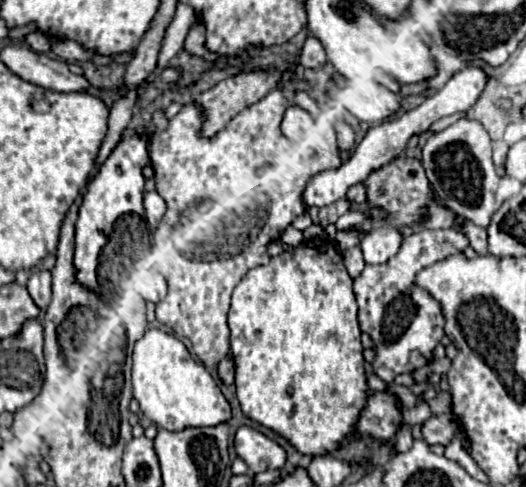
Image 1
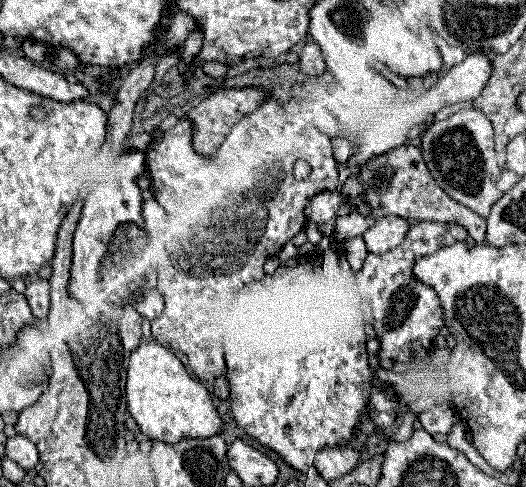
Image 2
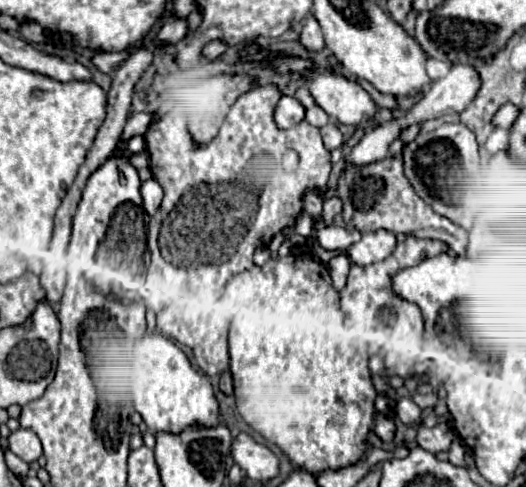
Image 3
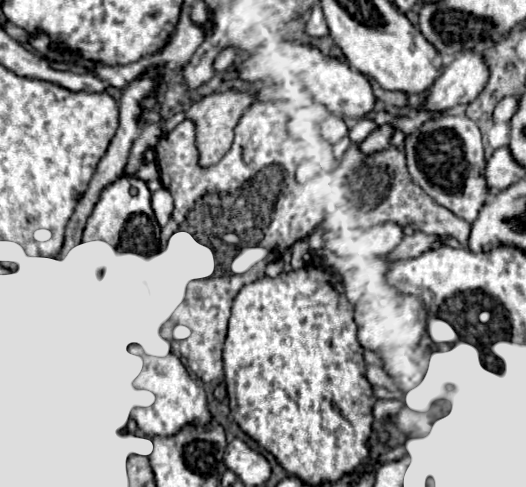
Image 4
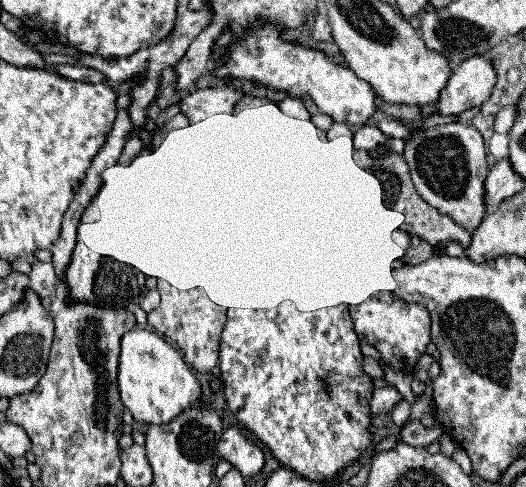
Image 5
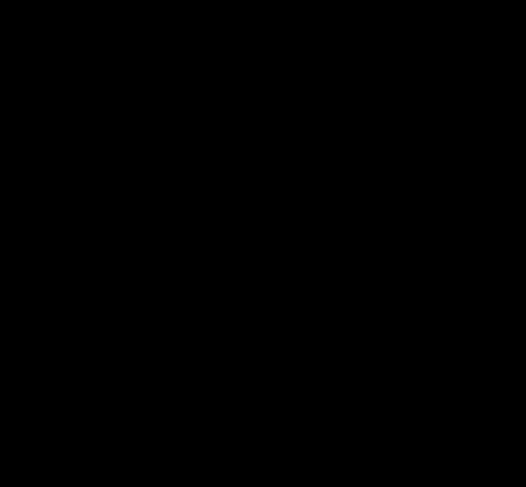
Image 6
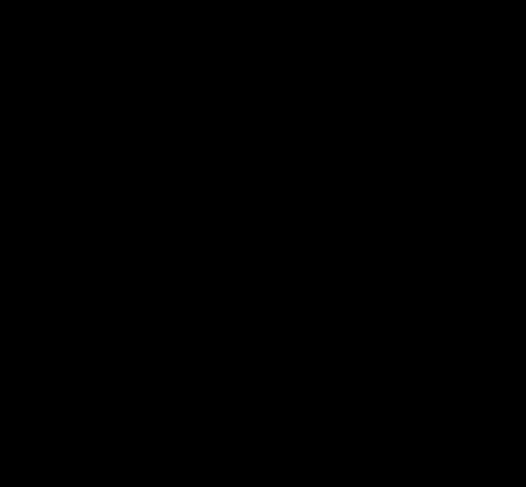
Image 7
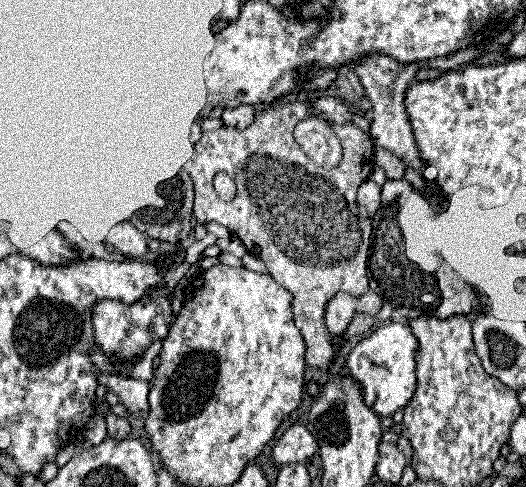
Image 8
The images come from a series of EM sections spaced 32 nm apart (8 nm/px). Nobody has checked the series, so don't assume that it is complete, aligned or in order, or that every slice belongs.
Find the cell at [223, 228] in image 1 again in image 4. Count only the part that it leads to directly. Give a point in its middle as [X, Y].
[233, 219]

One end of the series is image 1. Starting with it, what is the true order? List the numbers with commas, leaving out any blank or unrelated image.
1, 2, 3, 4, 5, 8

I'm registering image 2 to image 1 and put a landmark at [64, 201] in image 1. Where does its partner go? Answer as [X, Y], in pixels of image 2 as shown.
[62, 211]

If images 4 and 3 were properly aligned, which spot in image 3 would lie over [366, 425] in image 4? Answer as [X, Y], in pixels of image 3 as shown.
[370, 418]

